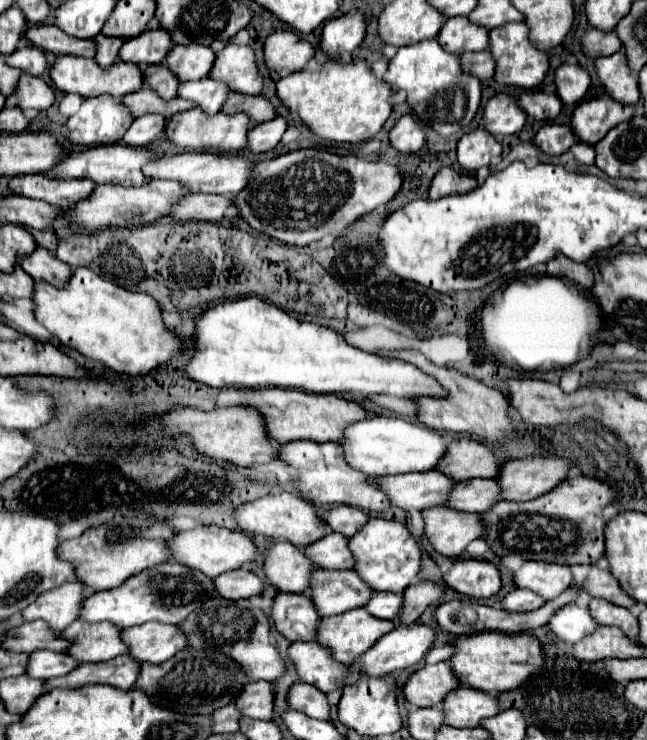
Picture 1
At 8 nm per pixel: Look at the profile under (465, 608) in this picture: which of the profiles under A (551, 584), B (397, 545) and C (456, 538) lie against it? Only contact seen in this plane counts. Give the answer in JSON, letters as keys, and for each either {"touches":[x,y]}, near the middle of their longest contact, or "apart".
{"A":{"touches":[558,595]},"B":"apart","C":"apart"}

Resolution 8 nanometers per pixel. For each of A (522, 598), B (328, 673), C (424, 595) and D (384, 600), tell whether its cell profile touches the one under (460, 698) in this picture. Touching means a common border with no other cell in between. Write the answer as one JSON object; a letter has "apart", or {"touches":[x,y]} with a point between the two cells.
{"A":"apart","B":"apart","C":"apart","D":"apart"}

